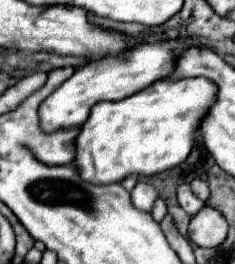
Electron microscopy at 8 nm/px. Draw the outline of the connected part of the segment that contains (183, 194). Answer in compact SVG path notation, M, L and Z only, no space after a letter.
M188 184L178 186L178 204L180 204L180 206L184 208L184 212L190 214L190 216L194 216L194 214L204 206L204 202L198 200L198 198L190 192L190 186L188 186Z

